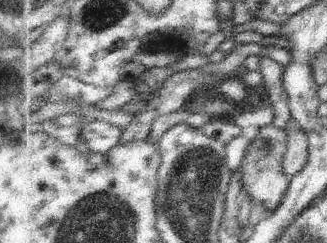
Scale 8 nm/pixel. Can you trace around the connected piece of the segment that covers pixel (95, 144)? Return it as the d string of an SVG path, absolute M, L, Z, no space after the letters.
M90 120L80 131L83 141L95 153L110 153L121 143L124 133L122 127L99 120Z

